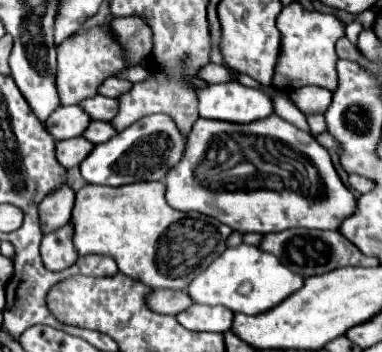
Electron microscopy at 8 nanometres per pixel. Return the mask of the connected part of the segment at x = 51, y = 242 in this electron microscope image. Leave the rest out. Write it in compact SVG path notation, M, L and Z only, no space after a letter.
M68 222L68 226L48 232L42 238L40 254L42 254L42 262L48 270L58 272L58 270L64 270L76 262L78 252L74 250L72 234L74 234L74 226L72 226L72 222Z

